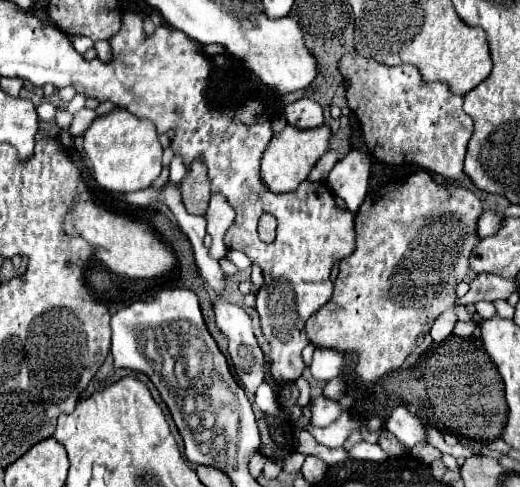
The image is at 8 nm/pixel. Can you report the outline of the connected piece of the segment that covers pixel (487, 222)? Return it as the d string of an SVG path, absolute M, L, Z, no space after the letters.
M486 211L480 217L480 221L478 221L478 233L480 233L480 237L488 237L488 235L498 233L502 223L504 223L504 215L494 213L494 211Z

